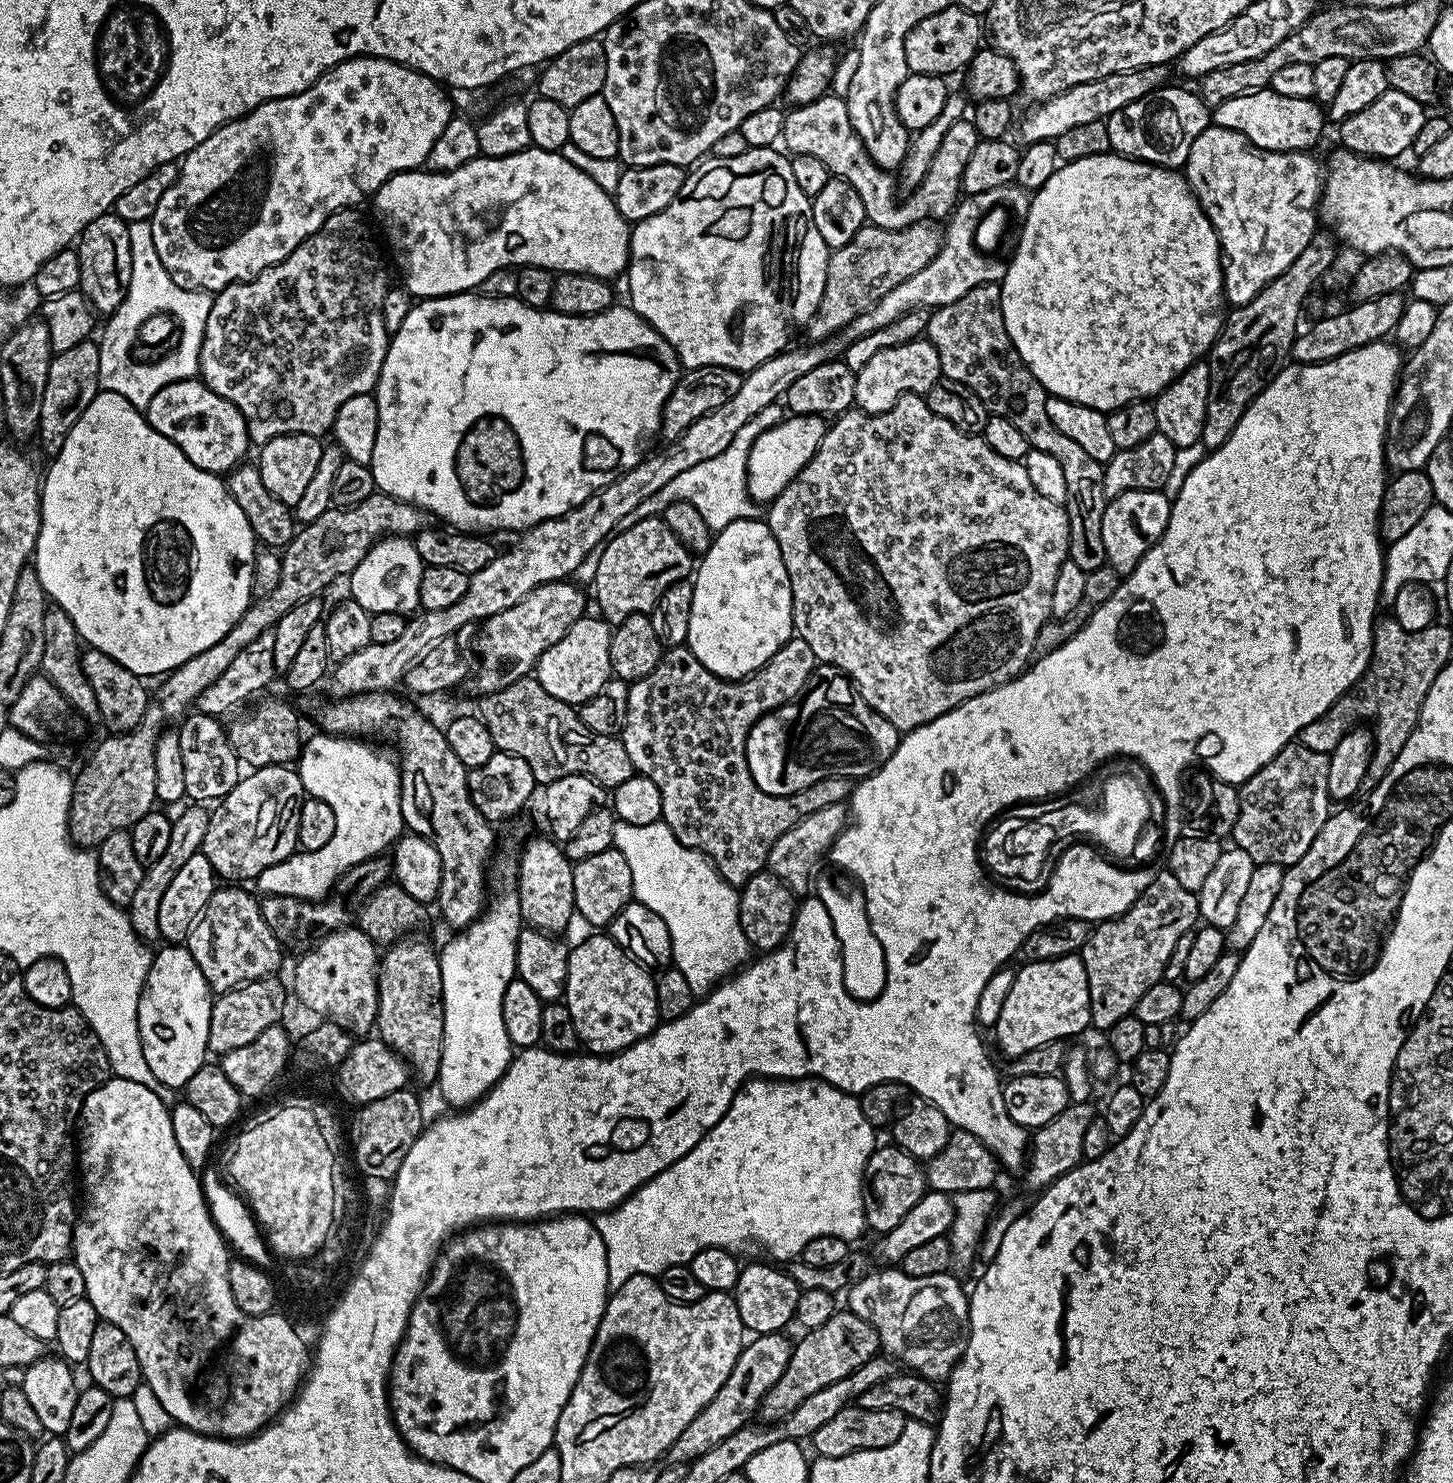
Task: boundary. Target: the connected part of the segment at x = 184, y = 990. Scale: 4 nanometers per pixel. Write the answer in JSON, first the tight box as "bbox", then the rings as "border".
{"bbox":[138,946,214,1089],"border":[[[164,946],[153,955],[138,1002],[138,1030],[146,1063],[154,1078],[167,1088],[183,1089],[206,1062],[213,999],[214,993],[188,947]]]}

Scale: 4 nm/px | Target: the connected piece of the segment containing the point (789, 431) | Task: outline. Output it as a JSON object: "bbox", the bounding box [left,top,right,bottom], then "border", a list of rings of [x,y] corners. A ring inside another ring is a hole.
{"bbox":[748,415,825,506],"border":[[[789,415],[780,424],[758,434],[748,455],[748,493],[752,495],[752,499],[761,506],[771,505],[799,474],[802,466],[806,466],[806,462],[814,458],[825,431],[825,417]]]}

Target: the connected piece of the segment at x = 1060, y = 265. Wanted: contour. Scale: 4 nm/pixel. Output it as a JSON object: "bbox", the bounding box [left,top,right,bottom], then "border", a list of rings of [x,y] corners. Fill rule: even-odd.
{"bbox":[999,151,1226,414],"border":[[[1114,151],[1061,163],[1056,172],[1050,174],[1049,180],[1036,189],[1018,232],[1016,250],[1007,261],[999,286],[1002,318],[1006,322],[1010,342],[1014,342],[1022,362],[1034,374],[1034,378],[1038,378],[1045,392],[1049,396],[1096,408],[1105,414],[1135,400],[1159,396],[1167,384],[1174,382],[1174,378],[1181,376],[1201,358],[1207,357],[1212,344],[1220,337],[1226,315],[1220,239],[1193,194],[1187,176],[1175,168],[1147,164],[1144,160],[1131,160]]]}

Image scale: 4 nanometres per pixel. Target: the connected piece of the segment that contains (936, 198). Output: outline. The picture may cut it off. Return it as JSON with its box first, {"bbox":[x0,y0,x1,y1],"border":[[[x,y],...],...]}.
{"bbox":[783,94,980,228],"border":[[[825,94],[814,102],[793,107],[792,112],[785,115],[783,147],[791,155],[811,154],[821,159],[833,177],[850,182],[850,186],[854,187],[862,199],[865,219],[875,228],[905,228],[924,220],[943,221],[961,199],[960,183],[964,177],[966,162],[970,162],[970,154],[974,154],[974,146],[980,141],[971,119],[965,118],[950,127],[921,184],[904,201],[894,202],[890,198],[891,173],[878,167],[866,149],[863,152],[848,152],[850,114],[846,110],[844,96],[832,95]]]}

